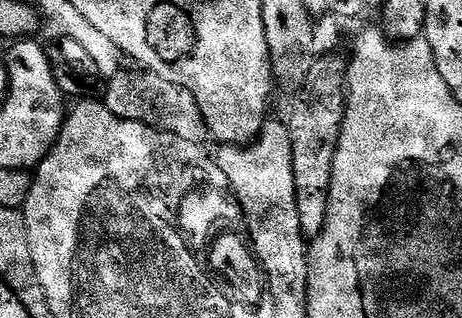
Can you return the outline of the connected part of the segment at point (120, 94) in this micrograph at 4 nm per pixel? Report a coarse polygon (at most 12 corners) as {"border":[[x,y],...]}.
{"border":[[141,66],[104,84],[116,118],[196,145],[208,133],[196,98]]}

